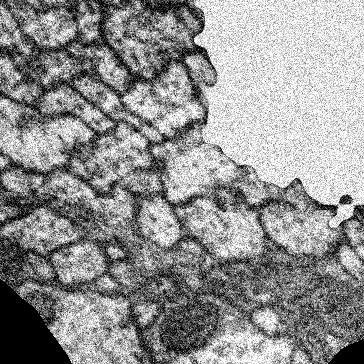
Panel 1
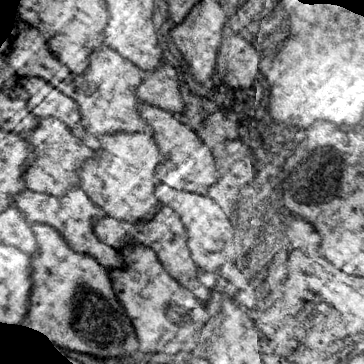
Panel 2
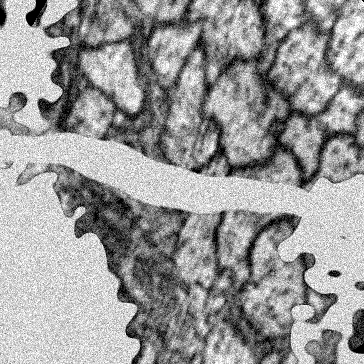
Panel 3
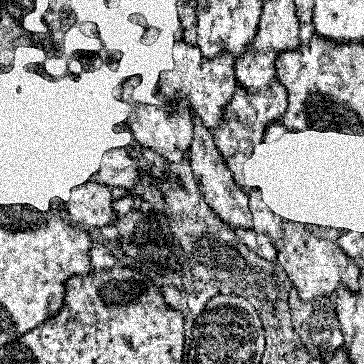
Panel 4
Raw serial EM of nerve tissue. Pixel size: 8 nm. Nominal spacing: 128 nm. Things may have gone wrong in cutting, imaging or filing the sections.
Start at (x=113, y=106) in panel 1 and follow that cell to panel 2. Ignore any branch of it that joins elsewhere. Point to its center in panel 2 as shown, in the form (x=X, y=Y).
(x=43, y=100)

